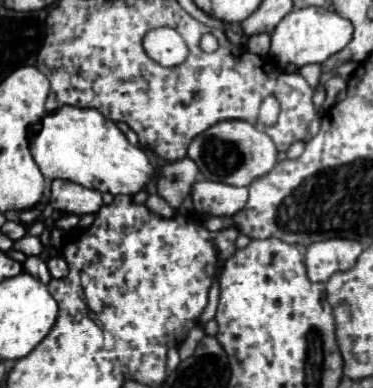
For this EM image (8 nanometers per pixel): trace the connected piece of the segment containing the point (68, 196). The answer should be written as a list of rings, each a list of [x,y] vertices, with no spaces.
[[[54,180],[50,204],[54,210],[66,212],[66,214],[78,214],[78,216],[94,214],[102,206],[102,194],[74,182]]]

